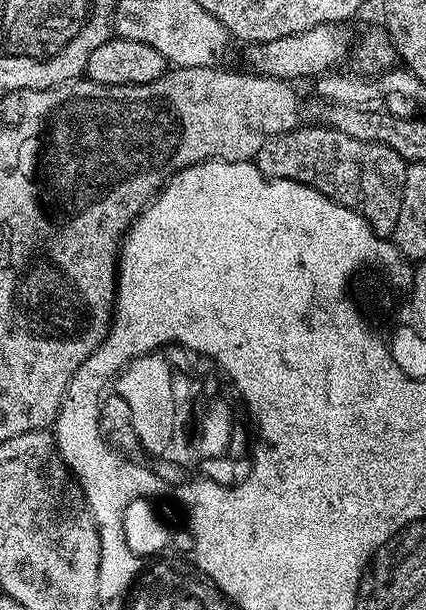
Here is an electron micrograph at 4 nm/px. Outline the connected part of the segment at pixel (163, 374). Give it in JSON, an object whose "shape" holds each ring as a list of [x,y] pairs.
{"shape":[[[160,346],[150,353],[130,356],[116,365],[113,376],[110,377],[110,386],[115,393],[126,391],[130,404],[131,427],[136,431],[137,445],[143,450],[161,453],[167,446],[175,428],[174,400],[176,387],[174,374],[165,367],[166,360],[170,359],[173,350],[168,346]]]}

